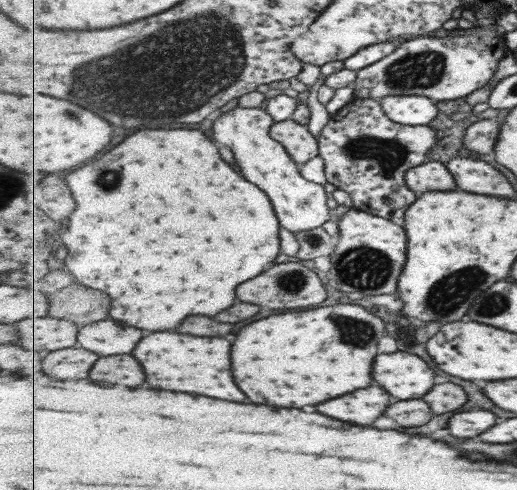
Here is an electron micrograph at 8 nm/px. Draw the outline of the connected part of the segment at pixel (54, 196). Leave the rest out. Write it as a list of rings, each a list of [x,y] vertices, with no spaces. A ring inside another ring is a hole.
[[[49,174],[37,190],[27,190],[27,196],[35,198],[35,201],[39,199],[42,209],[60,223],[65,218],[69,218],[70,214],[73,214],[77,208],[67,180],[61,180],[55,174]]]

